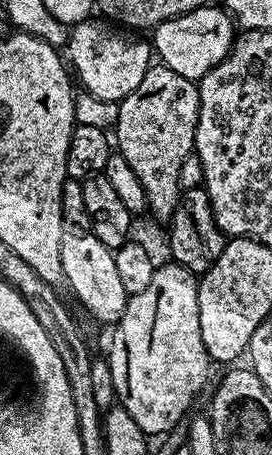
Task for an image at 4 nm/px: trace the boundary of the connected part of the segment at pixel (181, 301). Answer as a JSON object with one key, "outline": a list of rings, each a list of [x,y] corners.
{"outline":[[[166,261],[166,264],[155,266],[152,273],[152,281],[148,281],[145,289],[140,289],[140,293],[129,296],[126,300],[126,308],[117,323],[113,324],[112,331],[114,336],[110,339],[110,353],[108,353],[108,360],[111,367],[112,385],[114,386],[114,393],[117,402],[124,409],[128,409],[128,413],[132,416],[132,421],[136,421],[136,425],[140,425],[140,429],[147,437],[163,437],[177,422],[181,419],[187,418],[191,414],[190,406],[194,403],[194,398],[202,391],[202,386],[206,383],[206,378],[210,375],[210,367],[212,368],[212,360],[208,349],[204,349],[204,337],[200,337],[200,313],[198,312],[198,281],[199,276],[194,272],[184,269],[179,263],[173,261]]]}

